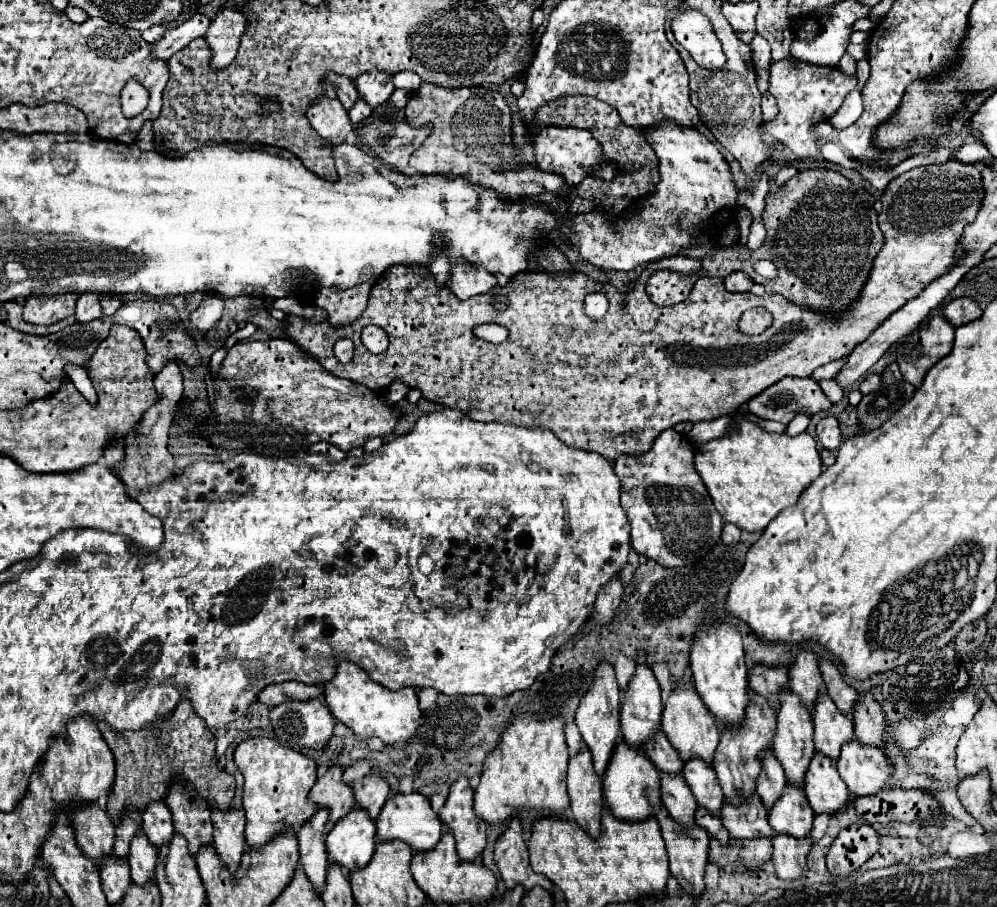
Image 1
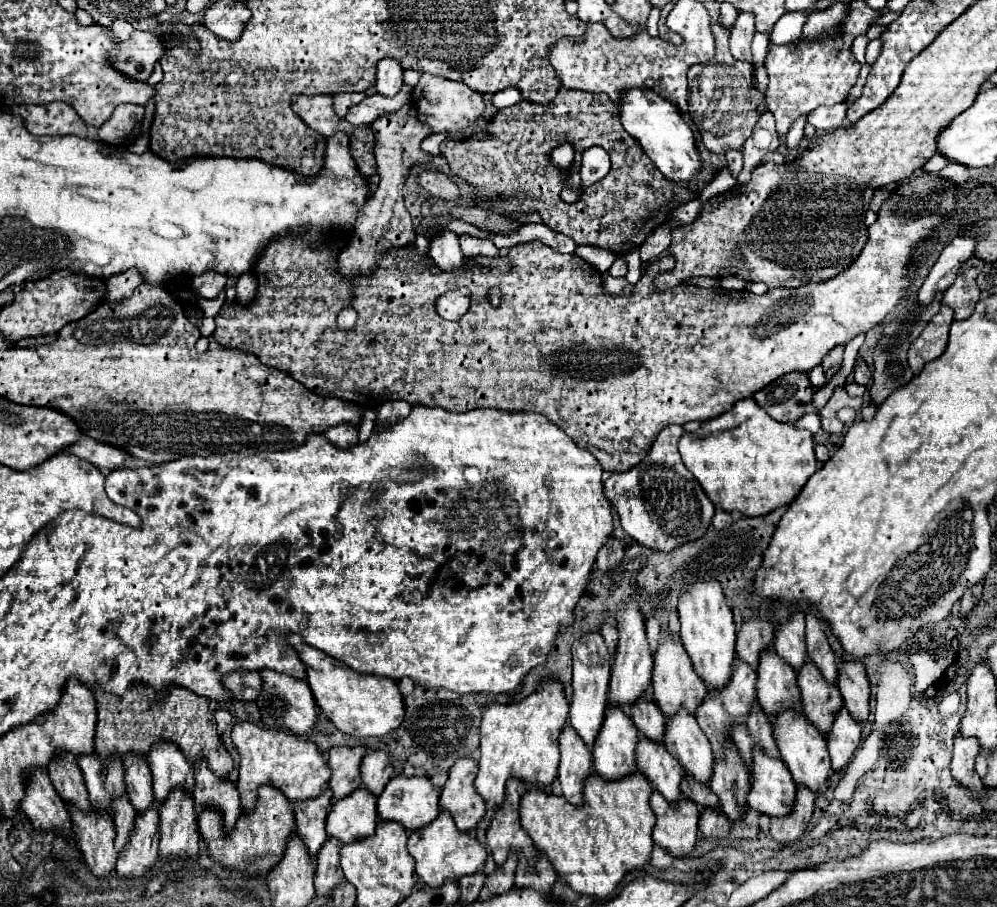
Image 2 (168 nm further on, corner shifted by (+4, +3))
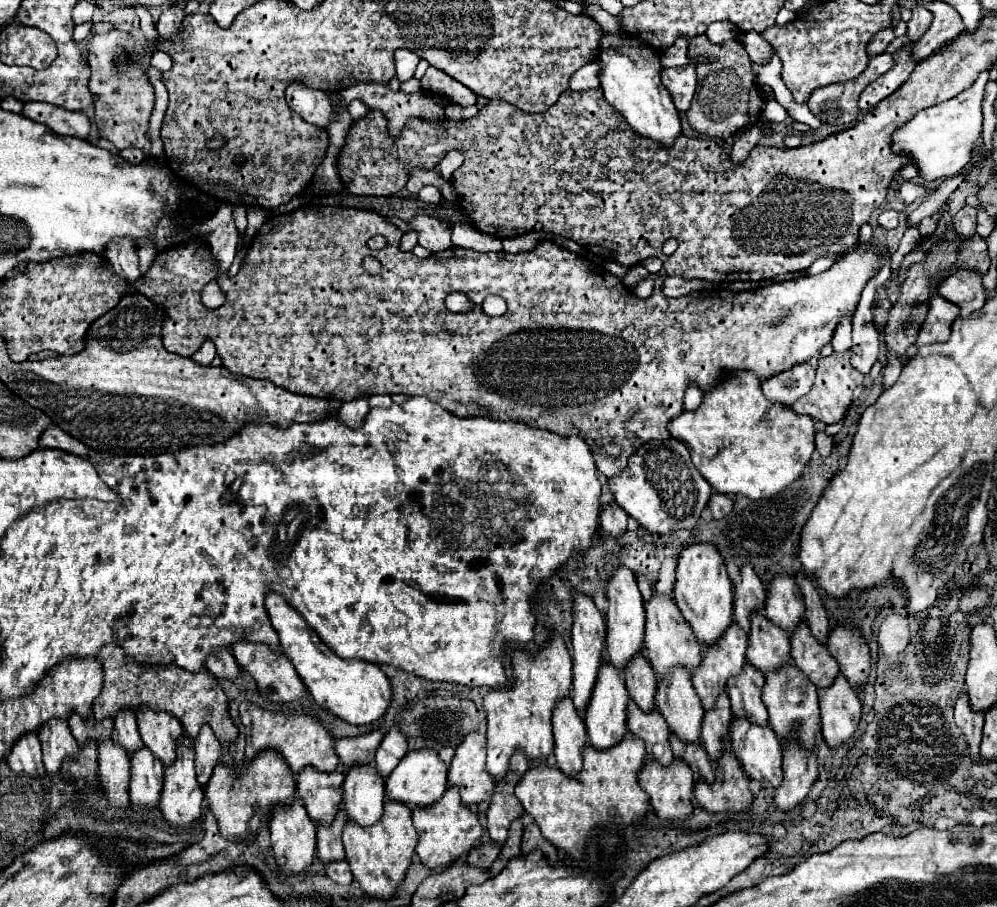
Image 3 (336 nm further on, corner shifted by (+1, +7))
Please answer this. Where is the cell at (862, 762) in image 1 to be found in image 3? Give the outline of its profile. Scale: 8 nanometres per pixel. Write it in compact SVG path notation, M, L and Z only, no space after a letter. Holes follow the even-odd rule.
M843 674L827 690L819 692L819 708L823 738L829 748L837 748L853 738L861 718L861 698Z

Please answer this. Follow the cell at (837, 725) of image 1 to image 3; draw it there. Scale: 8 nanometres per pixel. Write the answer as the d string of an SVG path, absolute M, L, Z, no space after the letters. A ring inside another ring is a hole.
M801 624L791 634L791 658L817 688L829 688L839 674L839 664L825 646L817 644L807 624Z

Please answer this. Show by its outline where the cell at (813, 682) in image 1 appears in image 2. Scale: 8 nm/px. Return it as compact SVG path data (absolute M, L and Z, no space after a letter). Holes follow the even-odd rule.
M796 612L790 616L786 624L782 624L774 634L774 652L792 664L794 670L800 670L806 660L806 644L804 644L804 614Z

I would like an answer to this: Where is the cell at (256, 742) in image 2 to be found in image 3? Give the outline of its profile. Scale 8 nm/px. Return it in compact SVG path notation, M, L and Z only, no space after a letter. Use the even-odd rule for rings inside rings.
M249 704L241 708L241 722L247 730L245 762L253 762L253 758L265 750L275 750L283 756L283 760L289 764L295 776L307 766L313 766L315 770L321 770L321 772L337 770L339 758L333 750L335 740L319 720L305 714L275 714Z

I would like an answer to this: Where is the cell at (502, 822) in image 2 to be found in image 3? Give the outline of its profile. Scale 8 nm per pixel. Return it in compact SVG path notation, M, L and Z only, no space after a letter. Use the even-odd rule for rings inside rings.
M515 752L511 758L511 766L505 778L497 782L497 790L493 794L491 806L487 810L487 830L495 844L503 846L507 840L507 830L513 820L521 818L525 814L521 802L515 796L515 786L519 784L521 776L527 772L529 760L523 752Z

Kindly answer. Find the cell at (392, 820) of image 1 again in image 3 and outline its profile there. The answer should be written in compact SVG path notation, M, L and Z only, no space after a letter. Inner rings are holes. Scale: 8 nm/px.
M413 750L397 764L391 776L385 780L387 800L407 804L409 808L427 808L433 806L447 790L447 766L439 760L433 750Z

